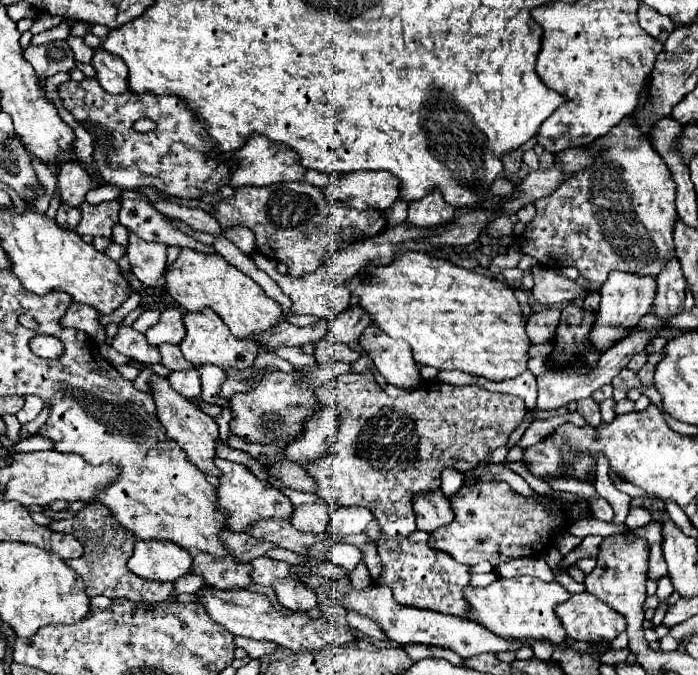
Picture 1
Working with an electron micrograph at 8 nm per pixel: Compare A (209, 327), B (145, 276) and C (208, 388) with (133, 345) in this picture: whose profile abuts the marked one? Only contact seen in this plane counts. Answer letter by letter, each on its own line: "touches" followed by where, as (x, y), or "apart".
A: apart
B: apart
C: apart

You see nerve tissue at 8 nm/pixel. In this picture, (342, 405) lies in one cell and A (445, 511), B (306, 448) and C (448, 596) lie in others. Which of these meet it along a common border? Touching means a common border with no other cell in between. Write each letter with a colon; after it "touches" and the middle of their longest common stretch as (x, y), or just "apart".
A: touches (414, 500)
B: touches (327, 448)
C: touches (399, 535)

